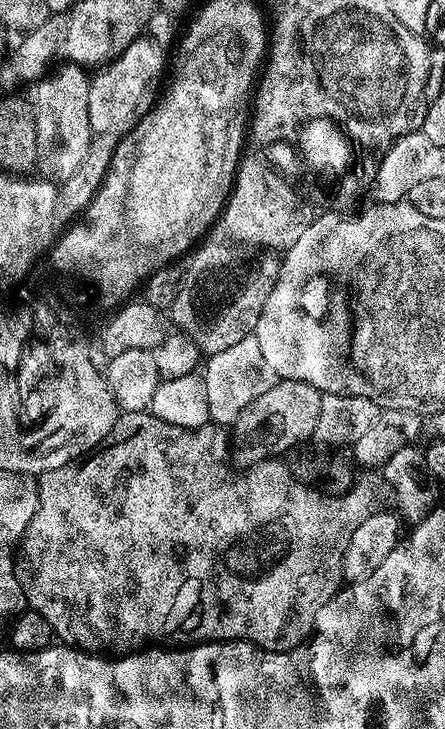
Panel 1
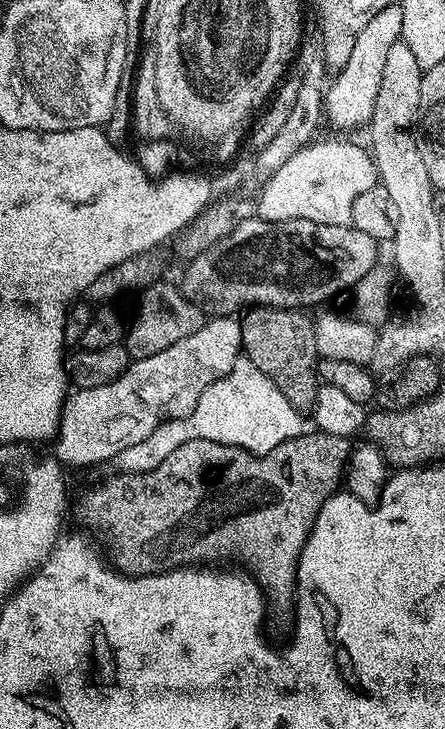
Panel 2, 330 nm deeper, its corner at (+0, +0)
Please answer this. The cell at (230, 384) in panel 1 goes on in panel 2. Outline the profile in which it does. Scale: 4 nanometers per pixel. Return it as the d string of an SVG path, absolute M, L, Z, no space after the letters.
M241 358L225 376L219 376L213 384L206 386L206 390L202 390L202 394L198 398L198 406L194 406L194 410L190 410L190 414L186 414L186 418L168 420L165 424L160 424L154 430L154 434L142 438L142 442L125 450L118 457L118 465L120 464L118 468L120 472L149 472L154 470L154 466L162 466L162 462L166 462L166 458L170 458L170 454L174 454L174 450L178 450L178 446L195 440L232 444L235 448L244 448L256 456L264 456L270 450L282 446L282 442L303 436L306 431L304 419L305 417L298 409L290 406L290 402L286 402L286 394L282 394L282 390L278 390L278 386L274 386L270 377L262 374L262 370L253 360Z

